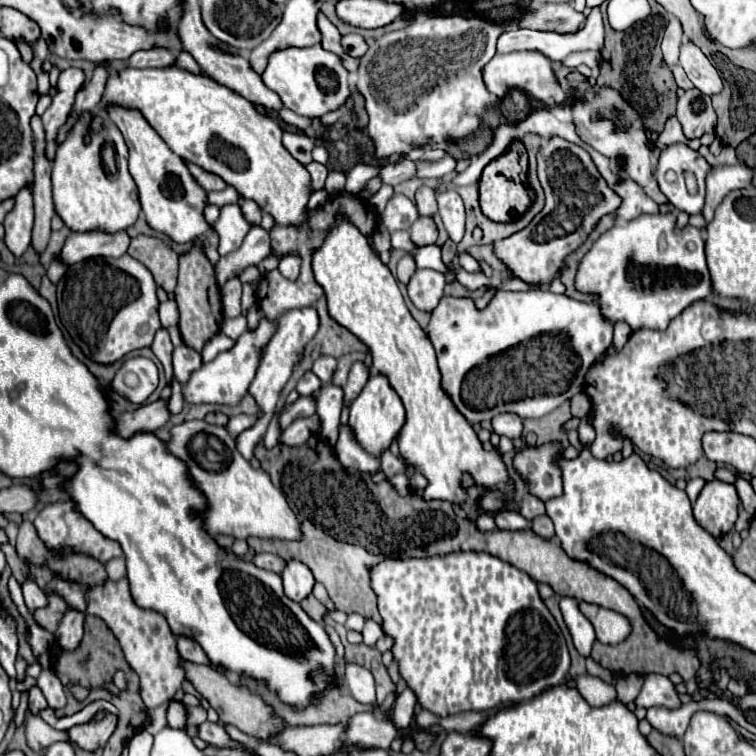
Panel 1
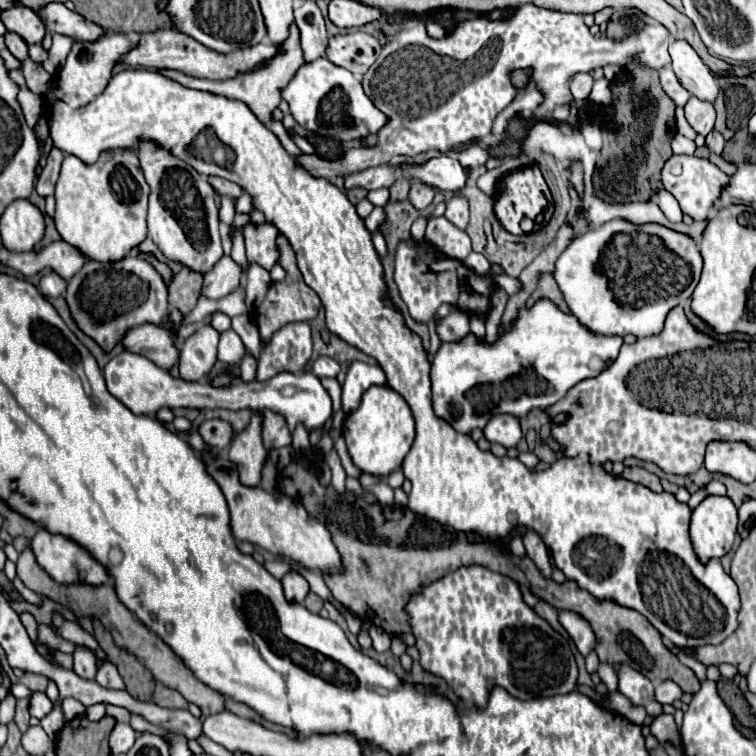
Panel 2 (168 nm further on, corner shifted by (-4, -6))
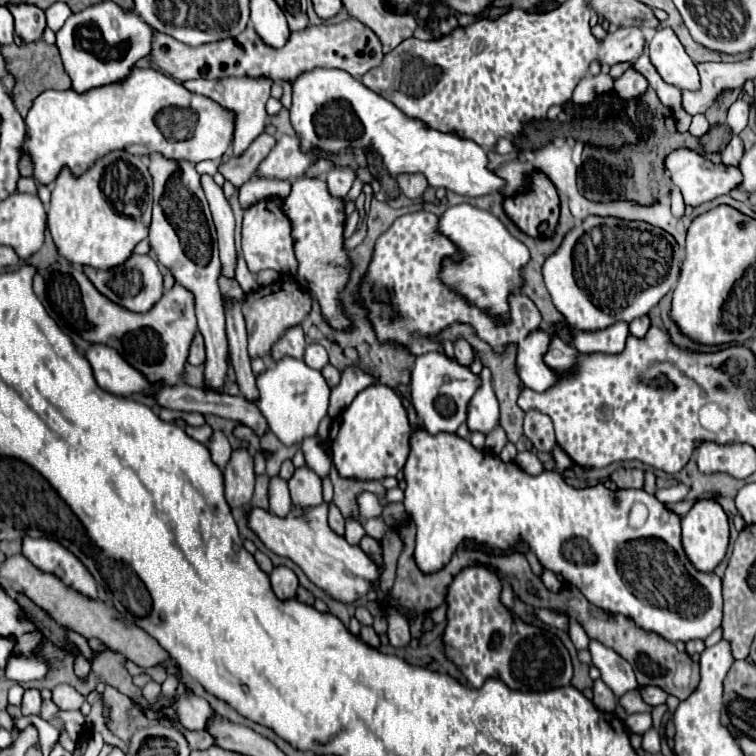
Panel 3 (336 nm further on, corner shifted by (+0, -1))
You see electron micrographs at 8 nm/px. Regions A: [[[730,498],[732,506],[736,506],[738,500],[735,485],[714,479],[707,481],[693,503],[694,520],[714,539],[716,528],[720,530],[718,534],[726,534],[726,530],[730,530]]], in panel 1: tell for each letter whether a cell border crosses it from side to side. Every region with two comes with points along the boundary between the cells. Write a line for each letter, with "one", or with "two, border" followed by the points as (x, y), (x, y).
A: one

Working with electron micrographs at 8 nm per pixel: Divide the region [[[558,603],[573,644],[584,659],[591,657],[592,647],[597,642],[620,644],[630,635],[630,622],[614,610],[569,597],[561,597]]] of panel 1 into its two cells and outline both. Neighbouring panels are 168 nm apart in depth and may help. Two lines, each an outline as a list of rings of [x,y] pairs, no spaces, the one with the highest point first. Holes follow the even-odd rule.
[[[561,597],[558,603],[576,650],[584,659],[591,657],[592,647],[597,643],[597,638],[593,624],[580,611],[579,600]]]
[[[579,601],[579,608],[593,624],[598,644],[620,644],[630,635],[630,622],[622,614],[581,601]]]

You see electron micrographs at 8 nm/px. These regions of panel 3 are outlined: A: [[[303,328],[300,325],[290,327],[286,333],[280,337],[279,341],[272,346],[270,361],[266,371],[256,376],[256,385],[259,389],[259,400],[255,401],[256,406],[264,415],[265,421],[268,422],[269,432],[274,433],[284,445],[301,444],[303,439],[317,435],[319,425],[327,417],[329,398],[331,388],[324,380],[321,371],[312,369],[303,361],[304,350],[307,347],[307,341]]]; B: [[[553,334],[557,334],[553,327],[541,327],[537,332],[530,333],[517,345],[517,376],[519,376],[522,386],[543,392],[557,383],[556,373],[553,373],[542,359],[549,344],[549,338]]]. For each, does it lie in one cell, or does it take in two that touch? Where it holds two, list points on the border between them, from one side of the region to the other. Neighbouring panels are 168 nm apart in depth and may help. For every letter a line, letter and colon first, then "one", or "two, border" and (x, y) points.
A: two, border (302, 359), (293, 356), (283, 356), (272, 362)
B: one

